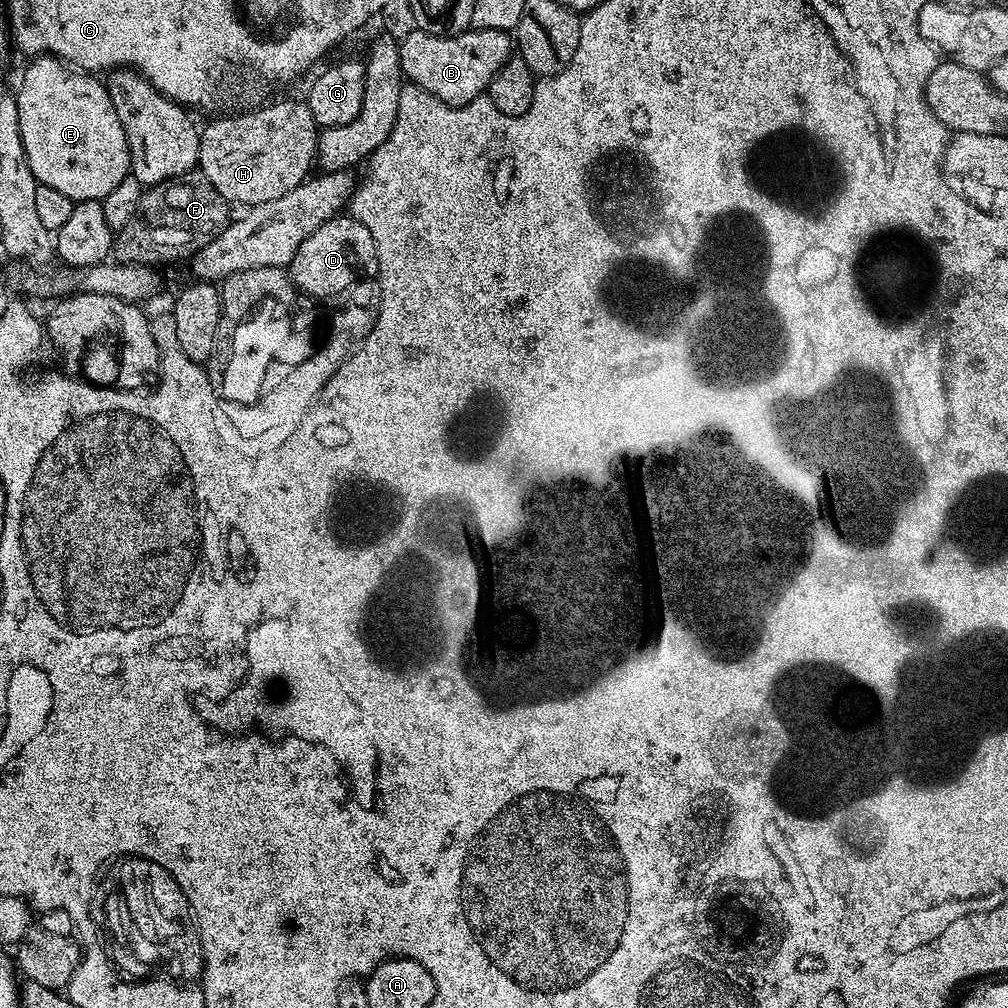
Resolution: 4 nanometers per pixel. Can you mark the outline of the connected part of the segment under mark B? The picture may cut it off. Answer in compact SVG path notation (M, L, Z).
M476 28L456 36L431 36L419 30L399 41L400 70L411 83L437 96L443 104L470 104L485 95L488 83L513 55L514 40L502 30Z

